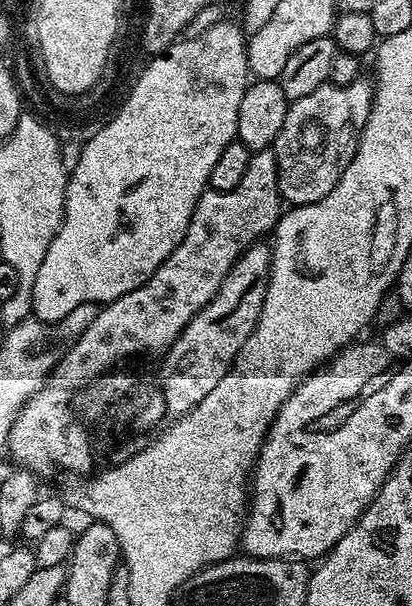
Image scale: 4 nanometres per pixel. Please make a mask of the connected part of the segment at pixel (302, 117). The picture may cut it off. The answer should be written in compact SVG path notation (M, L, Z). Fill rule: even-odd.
M366 78L348 82L348 86L327 82L312 90L312 94L304 94L304 98L290 101L288 114L284 114L284 126L280 126L280 134L276 134L272 145L278 167L278 189L287 205L308 206L312 202L320 202L320 198L327 196L336 182L340 182L348 162L352 162L356 154L358 139L364 130L364 122L368 122L370 117L373 101L374 84Z

